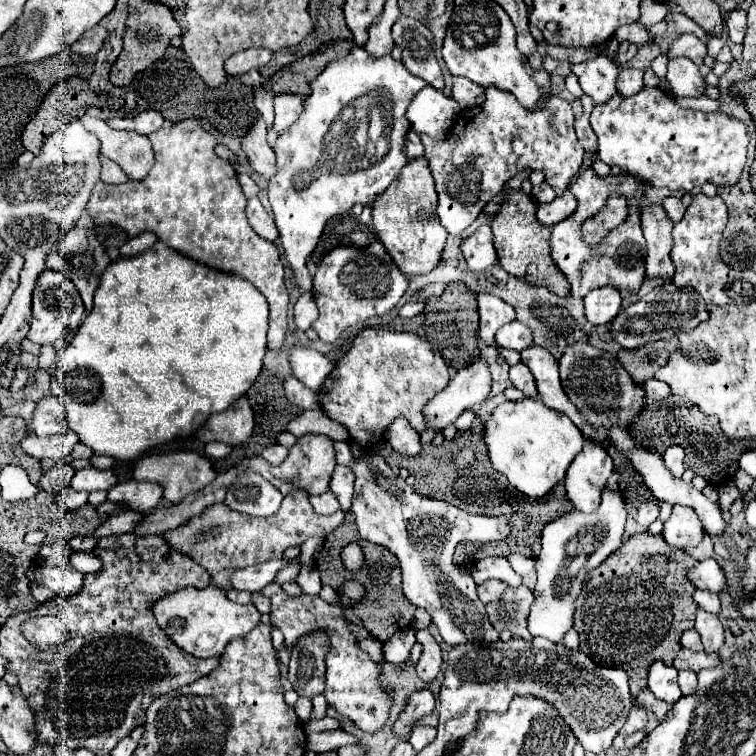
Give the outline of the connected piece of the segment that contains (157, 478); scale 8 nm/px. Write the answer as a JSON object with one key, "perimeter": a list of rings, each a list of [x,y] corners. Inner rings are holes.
{"perimeter":[[[176,452],[176,454],[150,454],[140,458],[134,468],[134,478],[158,482],[164,488],[164,498],[170,504],[180,504],[184,496],[188,496],[190,492],[202,490],[202,484],[212,484],[216,480],[216,472],[204,456],[196,452]]]}

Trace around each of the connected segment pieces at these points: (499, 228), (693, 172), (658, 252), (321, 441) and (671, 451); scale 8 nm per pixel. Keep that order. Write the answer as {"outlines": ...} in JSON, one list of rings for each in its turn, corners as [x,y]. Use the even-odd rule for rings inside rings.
{"outlines":[[[[514,190],[506,196],[498,214],[492,220],[494,248],[498,254],[498,264],[514,278],[522,278],[524,282],[532,282],[536,286],[546,286],[556,296],[564,298],[570,294],[570,284],[550,258],[550,244],[548,244],[550,228],[540,226],[540,222],[536,220],[536,208],[538,208],[538,204],[534,202],[534,198],[530,198],[522,190]]],[[[644,86],[638,94],[624,98],[620,92],[614,94],[612,100],[596,104],[590,114],[590,124],[594,134],[598,136],[598,158],[610,166],[620,166],[622,172],[632,176],[642,176],[656,188],[670,190],[692,190],[702,186],[706,180],[716,186],[734,184],[746,164],[746,146],[748,132],[742,122],[730,118],[726,114],[706,114],[700,110],[686,110],[676,104],[672,96],[668,96],[660,88]]],[[[650,204],[642,210],[642,230],[646,238],[646,276],[648,278],[674,278],[674,266],[670,262],[672,250],[672,226],[674,222],[664,212],[662,204]]],[[[306,434],[300,436],[296,440],[296,444],[290,448],[288,458],[278,464],[272,466],[268,462],[264,462],[264,458],[256,456],[256,458],[246,458],[240,464],[240,472],[256,472],[262,474],[268,482],[272,482],[282,494],[288,494],[292,488],[304,488],[308,494],[322,494],[330,488],[330,480],[332,480],[332,470],[336,468],[336,458],[334,458],[334,448],[332,448],[332,440],[324,434]]],[[[670,446],[670,448],[666,448],[666,452],[664,452],[664,464],[674,474],[674,478],[680,478],[684,474],[682,460],[684,460],[682,446]]]]}

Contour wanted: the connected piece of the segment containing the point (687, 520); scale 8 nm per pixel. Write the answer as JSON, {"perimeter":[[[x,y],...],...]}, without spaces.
{"perimeter":[[[674,504],[670,518],[664,522],[662,536],[670,546],[690,550],[700,544],[704,534],[702,534],[702,524],[696,512],[688,506]]]}

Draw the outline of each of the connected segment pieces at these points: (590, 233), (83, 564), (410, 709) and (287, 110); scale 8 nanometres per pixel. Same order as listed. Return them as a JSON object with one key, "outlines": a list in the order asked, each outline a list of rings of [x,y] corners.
{"outlines":[[[[614,194],[608,200],[608,206],[604,206],[592,220],[584,224],[584,240],[588,244],[598,244],[614,226],[618,226],[628,214],[626,202],[622,196]]],[[[72,552],[70,556],[70,564],[80,570],[82,574],[88,574],[88,572],[98,572],[100,570],[100,560],[92,554],[92,552]]],[[[428,688],[414,690],[414,692],[408,696],[406,706],[404,706],[404,710],[400,712],[400,716],[398,716],[396,724],[394,724],[396,736],[406,736],[406,734],[410,734],[412,728],[414,728],[414,724],[416,724],[422,716],[426,716],[426,714],[430,714],[430,712],[434,710],[434,704],[436,704],[436,700],[434,700],[432,690],[428,690]]],[[[282,94],[276,100],[276,118],[274,118],[274,128],[278,134],[286,132],[300,116],[302,112],[302,98],[296,94]]]]}

